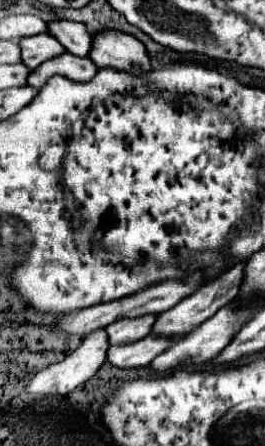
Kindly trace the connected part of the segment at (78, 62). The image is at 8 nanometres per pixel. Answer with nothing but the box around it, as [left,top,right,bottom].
[28,53,98,89]

